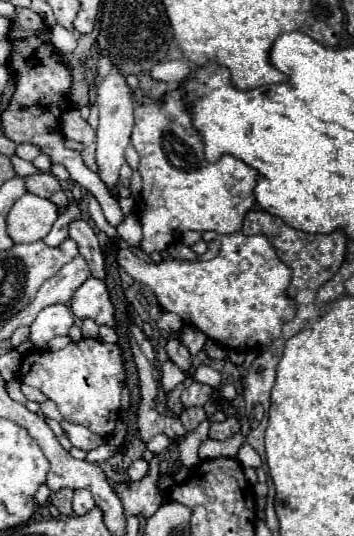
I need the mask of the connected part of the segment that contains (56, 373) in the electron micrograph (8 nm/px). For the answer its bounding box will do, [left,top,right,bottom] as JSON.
[18,338,126,438]

